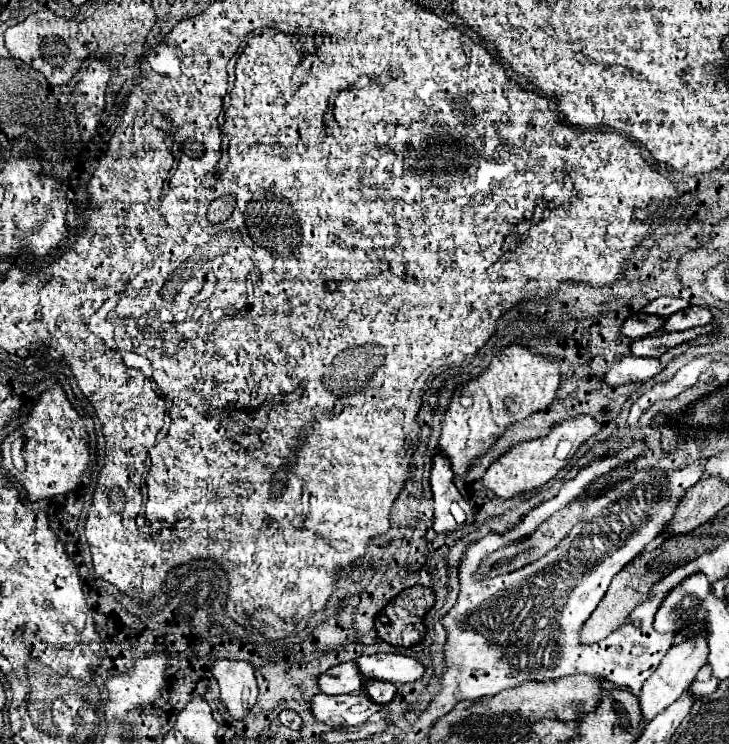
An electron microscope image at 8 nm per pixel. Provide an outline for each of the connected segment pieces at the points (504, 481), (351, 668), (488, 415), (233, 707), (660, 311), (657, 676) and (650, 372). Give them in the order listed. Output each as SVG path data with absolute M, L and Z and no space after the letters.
M578 416L572 420L562 422L558 428L550 430L548 436L522 442L508 450L504 456L492 462L492 466L486 470L482 484L498 494L500 498L514 498L518 494L524 494L528 490L542 488L548 480L552 480L560 470L564 470L572 458L572 454L594 434L602 430L602 424L598 424L592 416Z
M346 662L322 674L318 678L318 686L324 694L352 694L364 688L364 676L360 676L356 664Z
M512 344L492 358L492 364L480 378L454 392L444 418L440 450L450 460L454 476L464 476L476 458L484 456L512 424L522 422L530 414L546 410L560 386L560 366L544 356L536 356L530 348Z
M216 660L212 674L220 684L220 698L234 720L244 720L256 704L258 686L250 662Z
M658 298L658 300L650 302L650 304L644 308L644 312L654 314L654 316L662 316L662 318L668 318L668 316L676 314L678 310L688 308L688 306L692 306L692 304L686 302L686 300L682 300L682 298Z
M680 636L676 640L676 644L666 652L658 670L646 680L646 684L642 688L640 710L644 716L644 724L650 722L656 714L660 714L664 708L668 708L672 702L678 700L678 696L692 684L698 670L706 664L706 658L708 658L708 642L704 640L704 636L696 636L696 638Z
M626 356L620 362L614 362L610 370L604 376L604 382L616 386L616 384L626 384L626 382L646 382L660 374L664 366L656 358L636 358L636 356Z

